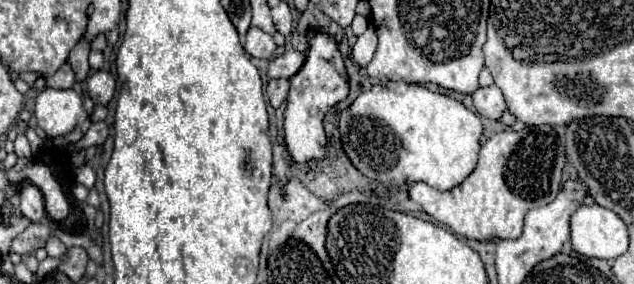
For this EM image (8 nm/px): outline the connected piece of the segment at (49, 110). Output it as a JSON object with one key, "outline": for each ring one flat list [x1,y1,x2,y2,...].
{"outline":[[44,89,36,97,34,113,38,119,38,127,42,127,48,137,68,133,76,127,80,115,82,121,88,117,82,107,82,99,78,93,74,93,74,89]]}

